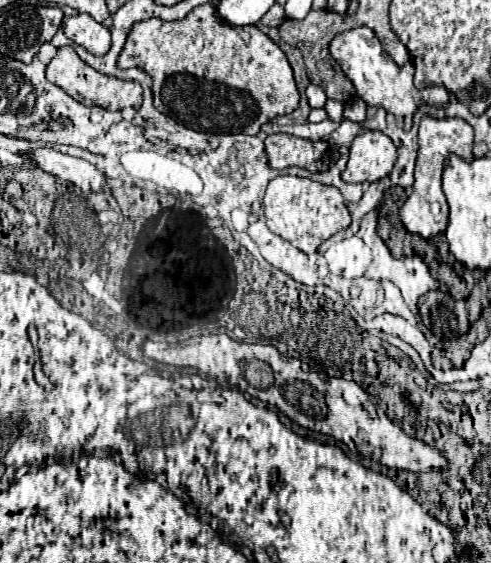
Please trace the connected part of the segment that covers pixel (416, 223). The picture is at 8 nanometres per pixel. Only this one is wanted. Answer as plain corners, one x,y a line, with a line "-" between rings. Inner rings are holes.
423,117
421,127
419,127
419,157
415,165
415,185
413,193
405,201
405,205
399,211
399,217
409,233
415,233
423,239
431,239
437,233
443,233
447,227
447,201
441,189
441,173
443,173
443,163
449,155
457,155
461,159
473,161
473,127
463,121
463,119
431,119

